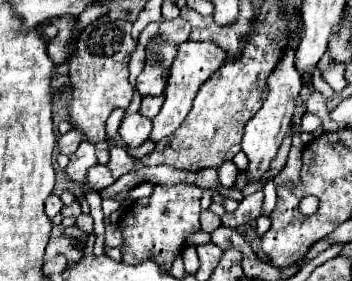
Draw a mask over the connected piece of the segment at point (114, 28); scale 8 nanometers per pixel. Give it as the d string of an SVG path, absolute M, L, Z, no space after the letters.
M100 17L96 19L94 23L90 23L78 37L78 43L76 43L76 51L74 55L70 57L68 65L70 65L70 122L72 124L72 131L66 133L66 135L60 135L58 137L58 149L60 153L64 155L72 155L80 141L88 140L92 143L100 143L106 139L106 133L104 133L104 125L106 125L106 119L108 115L116 109L116 107L122 107L126 109L130 105L130 99L132 99L132 85L128 83L128 61L130 61L130 55L134 51L134 41L132 41L132 35L130 35L130 29L132 29L132 23L128 21L120 21L120 19L110 19L110 17Z

